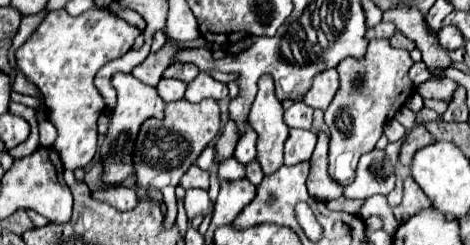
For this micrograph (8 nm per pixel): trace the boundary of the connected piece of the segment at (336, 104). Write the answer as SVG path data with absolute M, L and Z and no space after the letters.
M369 40L367 56L363 60L343 60L339 64L341 88L325 110L325 124L331 130L329 138L329 176L345 186L355 178L357 160L361 154L371 152L383 134L383 126L403 108L405 100L415 92L415 84L407 72L413 66L409 52L395 50L389 40Z

